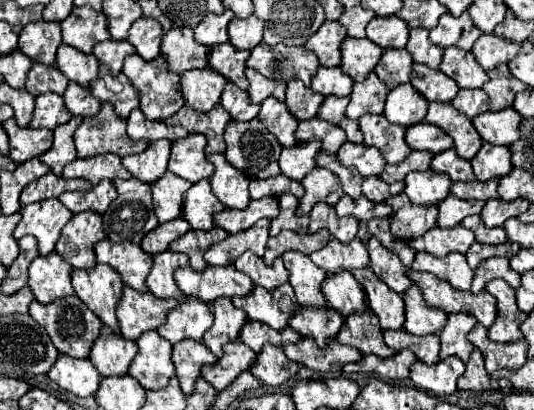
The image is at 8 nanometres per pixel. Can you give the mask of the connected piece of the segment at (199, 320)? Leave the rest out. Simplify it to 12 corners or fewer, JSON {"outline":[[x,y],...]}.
{"outline":[[194,297],[170,311],[158,333],[172,345],[202,341],[212,307]]}

